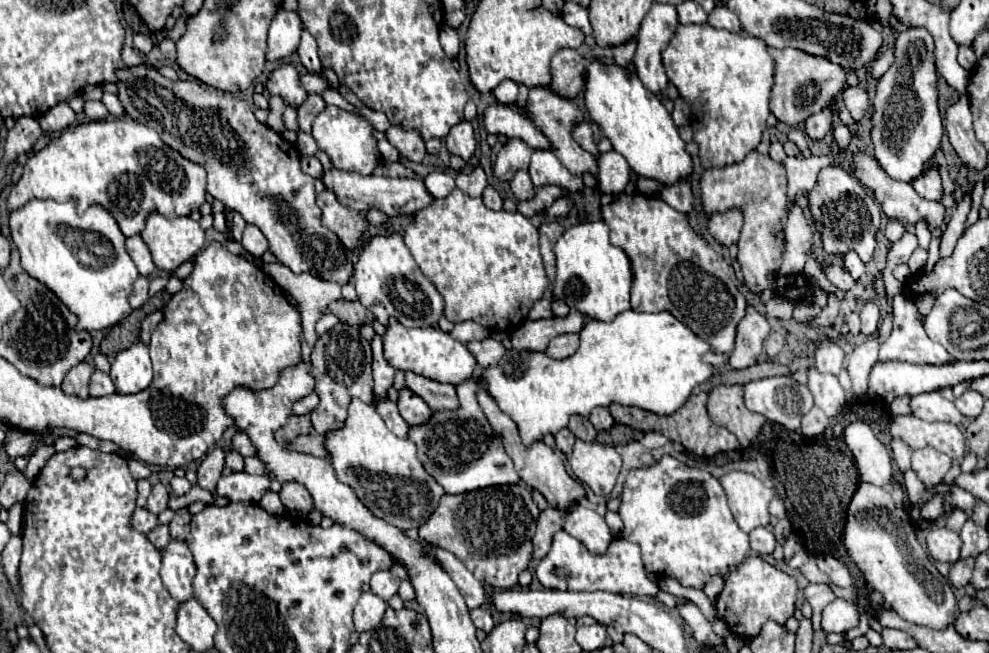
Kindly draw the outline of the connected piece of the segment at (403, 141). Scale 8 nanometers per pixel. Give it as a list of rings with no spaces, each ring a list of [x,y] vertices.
[[[392,126],[386,132],[386,138],[400,150],[404,158],[412,162],[422,162],[422,158],[426,156],[426,142],[416,130],[404,130],[402,126]]]

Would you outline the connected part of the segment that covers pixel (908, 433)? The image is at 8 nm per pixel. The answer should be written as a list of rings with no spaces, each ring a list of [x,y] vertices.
[[[892,416],[890,422],[892,438],[904,440],[910,450],[920,450],[926,446],[948,454],[950,458],[962,458],[966,450],[964,434],[956,424],[950,422],[924,422],[914,416]]]

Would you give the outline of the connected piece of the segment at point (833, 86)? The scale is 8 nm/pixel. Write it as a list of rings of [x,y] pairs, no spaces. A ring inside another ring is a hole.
[[[768,48],[768,52],[776,62],[774,86],[772,86],[772,96],[770,96],[770,112],[788,126],[798,126],[808,116],[828,106],[828,102],[840,92],[840,86],[844,84],[846,74],[848,74],[840,66],[828,62],[826,58],[816,58],[800,50]]]

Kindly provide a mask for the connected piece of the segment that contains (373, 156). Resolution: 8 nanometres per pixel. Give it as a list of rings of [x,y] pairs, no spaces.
[[[326,106],[326,114],[316,116],[316,120],[312,124],[312,136],[318,144],[318,148],[330,156],[334,168],[338,168],[338,170],[348,170],[348,172],[356,172],[362,176],[370,176],[382,160],[382,156],[376,148],[378,140],[374,138],[372,122],[366,120],[364,116],[356,116],[338,106]]]

